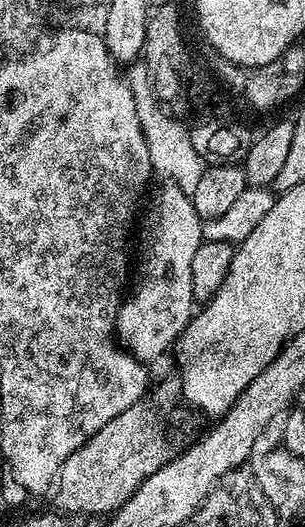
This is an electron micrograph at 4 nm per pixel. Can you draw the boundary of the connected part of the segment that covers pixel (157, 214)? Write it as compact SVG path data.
M171 184L161 187L144 218L144 231L140 234L140 275L137 278L135 275L134 285L116 313L117 339L128 353L145 364L162 357L167 350L169 353L192 318L190 260L194 260L194 252L198 252L204 237L202 219L194 212L189 194Z

